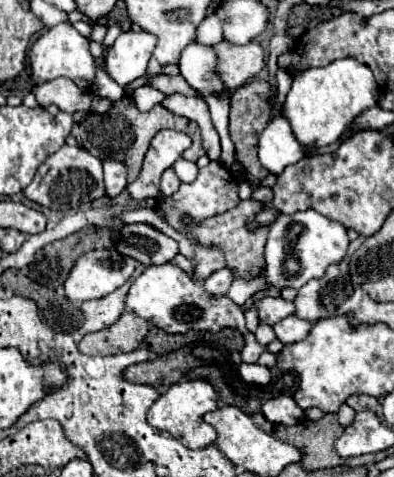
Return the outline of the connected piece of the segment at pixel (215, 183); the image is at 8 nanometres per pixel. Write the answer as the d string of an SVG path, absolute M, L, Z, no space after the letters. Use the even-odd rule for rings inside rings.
M211 161L207 167L199 169L199 175L197 175L197 179L193 183L183 183L175 195L163 197L159 207L157 207L157 213L169 225L173 225L177 231L191 237L191 233L187 231L187 227L183 223L185 217L191 217L197 223L203 223L203 219L209 219L211 215L225 213L225 211L229 211L231 207L235 207L241 201L237 191L239 191L239 181L235 179L235 175L229 169L225 169L219 161Z

